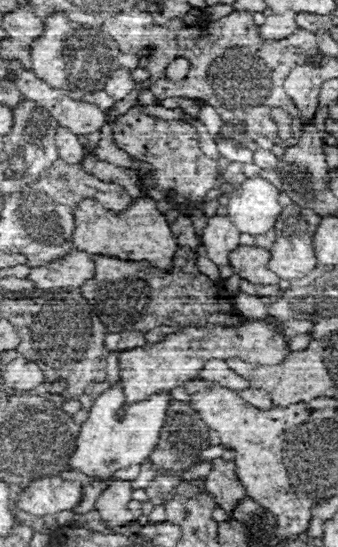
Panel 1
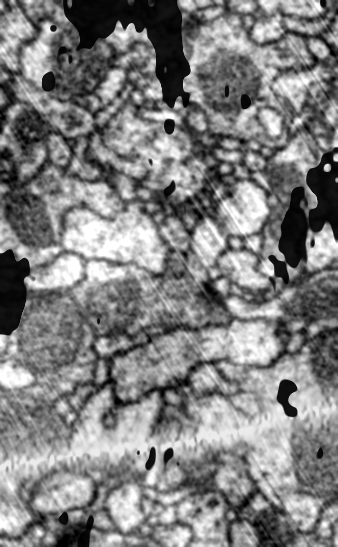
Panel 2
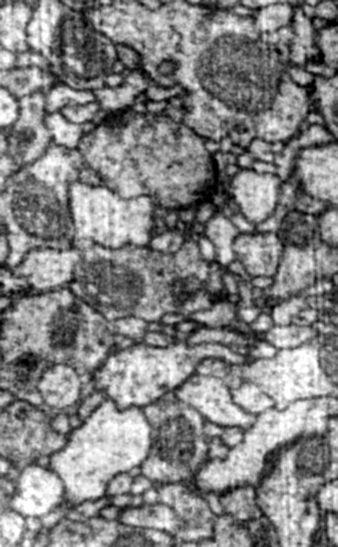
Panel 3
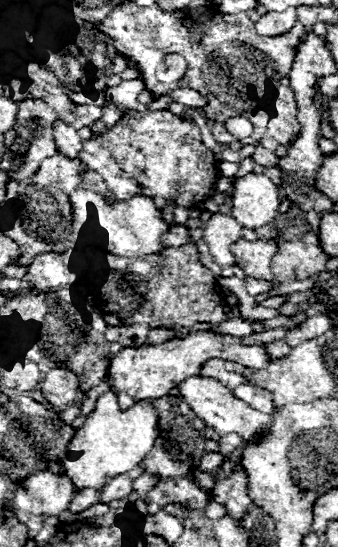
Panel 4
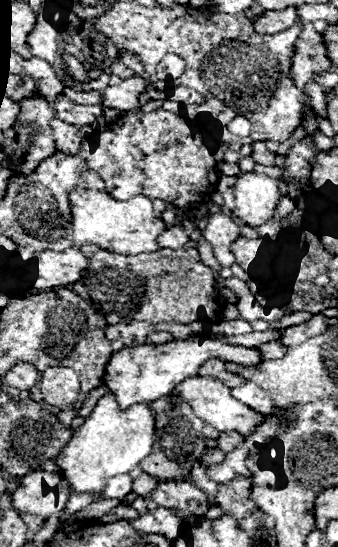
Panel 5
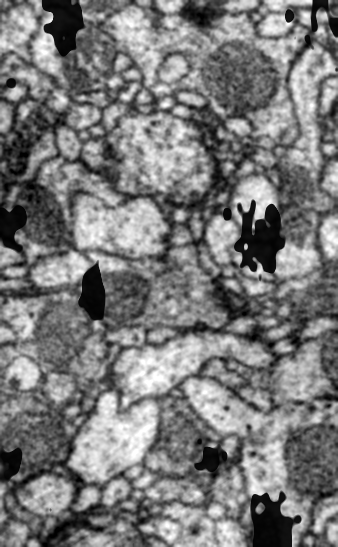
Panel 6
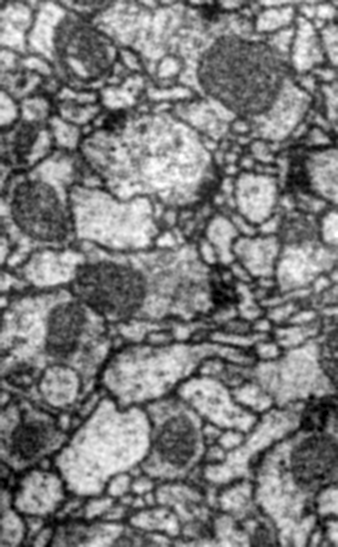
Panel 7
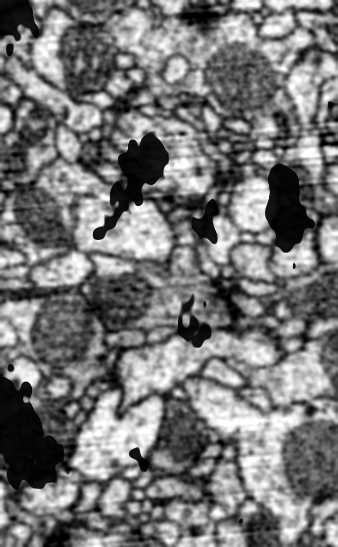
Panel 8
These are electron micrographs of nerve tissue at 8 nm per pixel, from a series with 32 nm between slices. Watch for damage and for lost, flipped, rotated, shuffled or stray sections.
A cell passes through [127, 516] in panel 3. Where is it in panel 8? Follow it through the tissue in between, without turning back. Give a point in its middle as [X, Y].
[165, 532]

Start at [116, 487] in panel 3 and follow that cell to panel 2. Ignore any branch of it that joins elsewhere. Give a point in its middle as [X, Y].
[124, 505]

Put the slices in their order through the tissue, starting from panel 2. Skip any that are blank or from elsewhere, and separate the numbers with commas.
2, 1, 8, 6, 4, 5, 7, 3

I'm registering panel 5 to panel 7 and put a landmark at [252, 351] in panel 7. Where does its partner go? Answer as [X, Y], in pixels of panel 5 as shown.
[252, 351]

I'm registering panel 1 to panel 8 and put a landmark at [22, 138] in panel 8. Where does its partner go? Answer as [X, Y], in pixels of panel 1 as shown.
[22, 138]

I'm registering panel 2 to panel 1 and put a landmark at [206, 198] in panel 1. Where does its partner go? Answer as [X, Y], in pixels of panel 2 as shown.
[195, 199]

